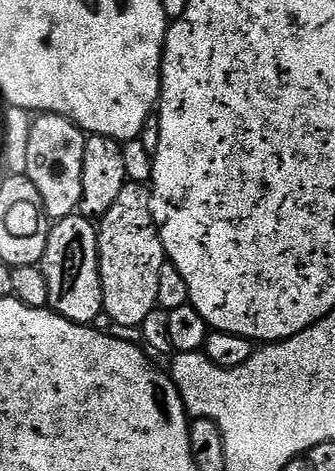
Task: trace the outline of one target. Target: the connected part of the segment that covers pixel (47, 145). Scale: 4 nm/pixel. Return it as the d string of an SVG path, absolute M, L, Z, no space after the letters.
M39 113L32 120L26 148L26 176L40 196L43 209L52 222L79 213L81 203L81 166L85 163L87 137L68 117L56 113Z

